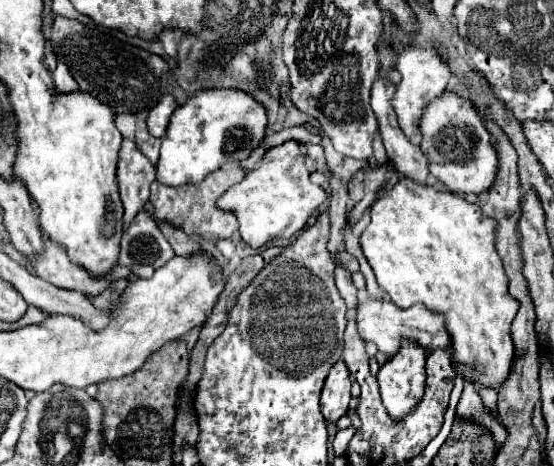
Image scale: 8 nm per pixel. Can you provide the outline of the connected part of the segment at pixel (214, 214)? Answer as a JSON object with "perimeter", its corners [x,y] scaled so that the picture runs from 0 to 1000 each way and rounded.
{"perimeter":[[[410,352],[399,356],[395,365],[374,373],[374,382],[359,395],[334,395],[334,399],[298,399],[291,391],[273,395],[273,425],[269,433],[276,438],[276,464],[294,468],[316,485],[327,485],[334,502],[359,502],[359,506],[377,506],[377,511],[417,511],[428,498],[428,468],[417,459],[417,451],[395,451],[392,429],[403,421],[403,412],[421,399],[424,391],[435,391],[435,382],[446,378],[446,365],[431,352]]]}

